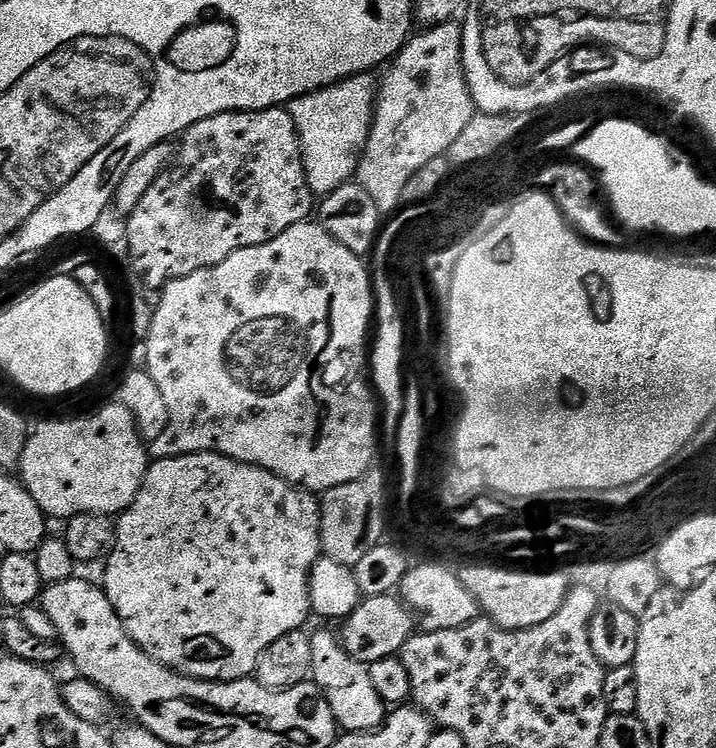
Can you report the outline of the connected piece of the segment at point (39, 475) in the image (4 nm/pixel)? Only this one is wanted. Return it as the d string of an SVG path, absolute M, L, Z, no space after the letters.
M113 402L113 404L106 405L101 412L96 412L93 416L84 416L81 420L48 420L45 424L38 425L37 428L33 427L21 456L18 476L24 481L24 488L32 495L34 502L38 502L38 506L44 511L45 517L61 516L61 518L67 518L87 512L101 512L104 516L115 517L117 514L126 511L134 502L134 498L144 481L144 473L147 472L149 463L150 456L146 451L145 441L141 440L139 432L136 431L136 423L130 414L130 410L126 410L124 405L119 402Z

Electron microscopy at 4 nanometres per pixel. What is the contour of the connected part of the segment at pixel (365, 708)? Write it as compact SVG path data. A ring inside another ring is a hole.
M334 631L311 633L312 638L312 675L311 683L322 690L326 702L330 702L330 710L334 714L337 725L344 732L372 732L384 723L386 705L378 698L378 690L374 690L374 682L370 682L368 665L356 661L344 648L341 637Z

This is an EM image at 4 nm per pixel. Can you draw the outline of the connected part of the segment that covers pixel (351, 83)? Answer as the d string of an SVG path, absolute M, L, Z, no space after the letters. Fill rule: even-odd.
M349 76L329 88L319 88L292 101L290 111L300 137L300 152L304 155L304 169L310 190L320 198L329 196L338 186L355 177L361 152L371 134L373 107L376 103L377 85L373 77Z

